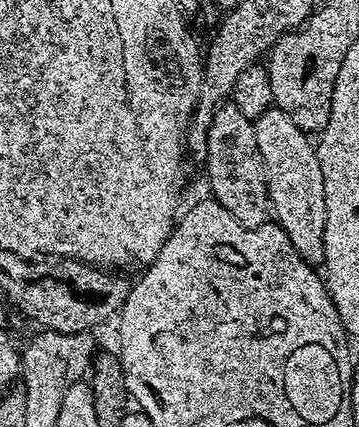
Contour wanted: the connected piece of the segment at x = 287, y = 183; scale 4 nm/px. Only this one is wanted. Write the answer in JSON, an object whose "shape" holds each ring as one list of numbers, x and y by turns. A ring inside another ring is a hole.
{"shape":[[275,106,268,108,256,121,258,150,266,170,268,203,274,213,275,223,286,230,286,238,298,250,307,264,324,263,324,231,326,230,326,198,322,186,322,166,318,166,316,144,309,133,298,130,290,118]]}

